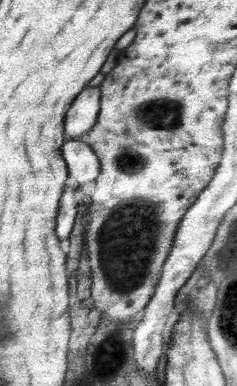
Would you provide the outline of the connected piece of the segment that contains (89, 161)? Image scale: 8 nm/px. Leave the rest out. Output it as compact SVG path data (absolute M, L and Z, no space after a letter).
M78 138L69 139L64 143L61 153L68 169L68 181L65 186L72 192L78 188L81 191L83 186L94 182L100 174L98 157L86 142Z

